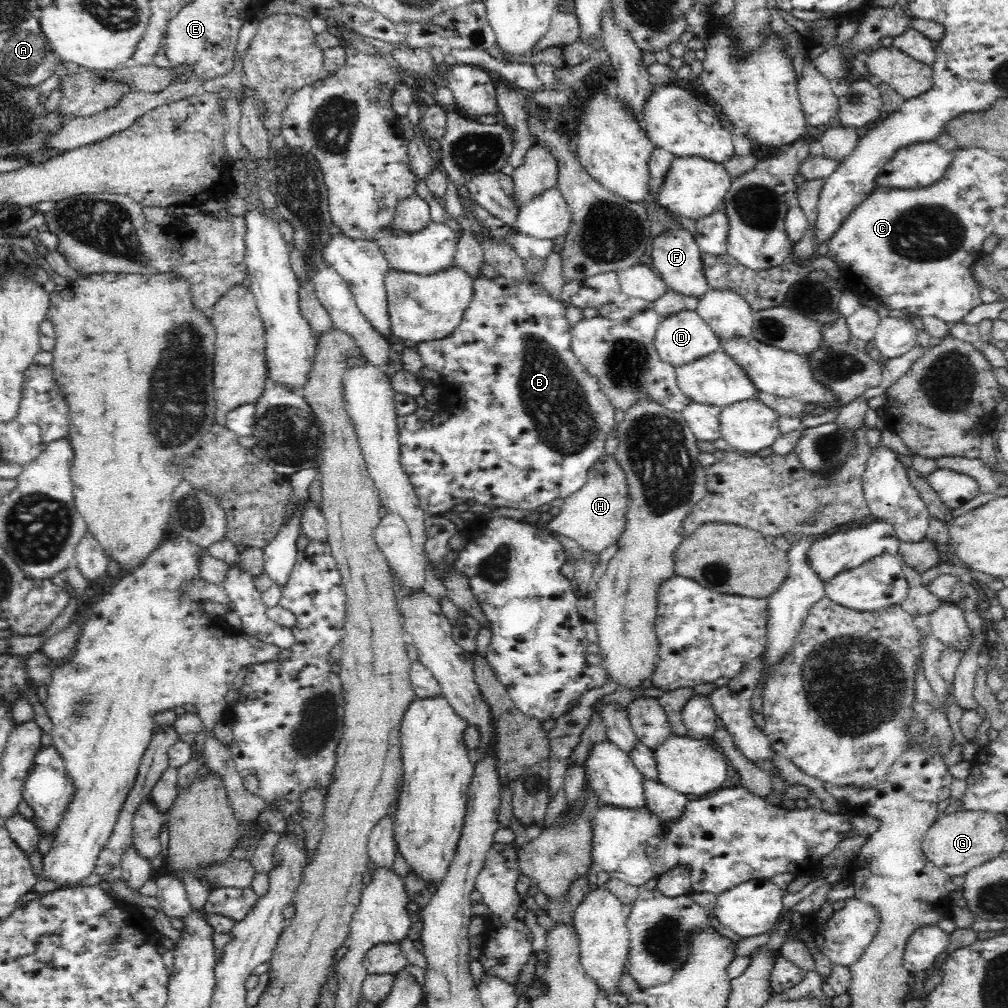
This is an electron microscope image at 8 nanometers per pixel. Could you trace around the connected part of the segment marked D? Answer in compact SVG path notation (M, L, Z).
M683 310L666 318L661 318L651 339L660 358L673 367L691 363L693 360L720 350L718 336L696 310Z

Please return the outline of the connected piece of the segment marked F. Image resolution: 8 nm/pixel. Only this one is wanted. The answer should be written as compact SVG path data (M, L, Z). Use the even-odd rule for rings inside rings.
M686 228L667 229L660 235L653 237L651 243L653 266L658 270L658 274L660 274L660 278L665 282L667 288L670 288L673 292L680 292L685 296L698 298L708 292L710 287L704 276L702 252L695 237Z

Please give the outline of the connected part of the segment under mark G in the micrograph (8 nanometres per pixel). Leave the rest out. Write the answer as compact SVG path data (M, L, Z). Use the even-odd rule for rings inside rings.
M959 809L938 816L936 822L924 833L921 849L926 858L953 876L965 876L973 868L996 858L1004 846L1006 835L994 813Z

